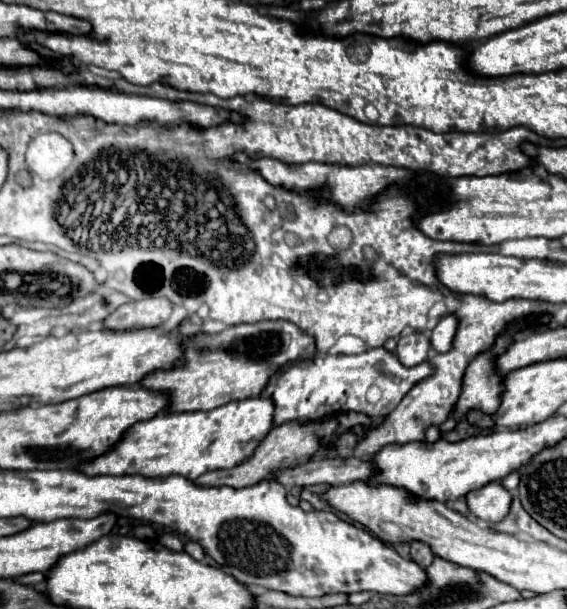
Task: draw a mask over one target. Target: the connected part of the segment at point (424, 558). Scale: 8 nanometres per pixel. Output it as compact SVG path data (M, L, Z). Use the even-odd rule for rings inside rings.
M412 540L410 542L410 554L412 554L412 560L416 564L420 564L420 566L428 566L432 562L432 558L434 558L430 546L422 544L420 540Z

